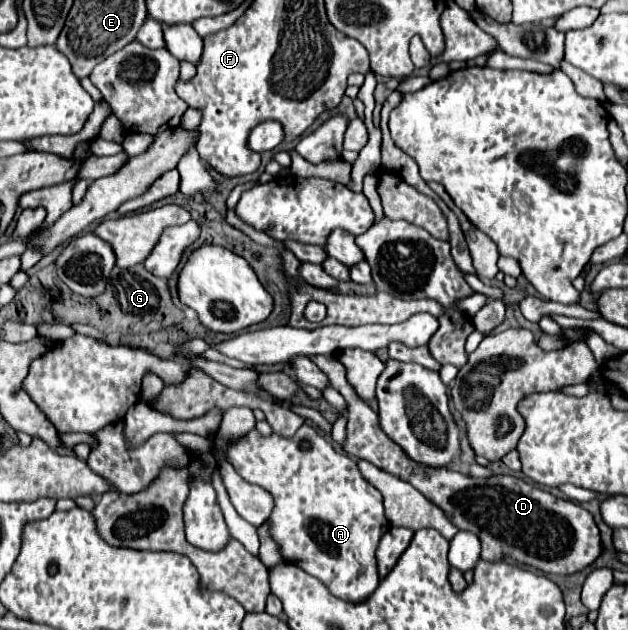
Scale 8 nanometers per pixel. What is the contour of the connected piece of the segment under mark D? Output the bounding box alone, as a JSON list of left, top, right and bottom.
[310,353,600,573]

